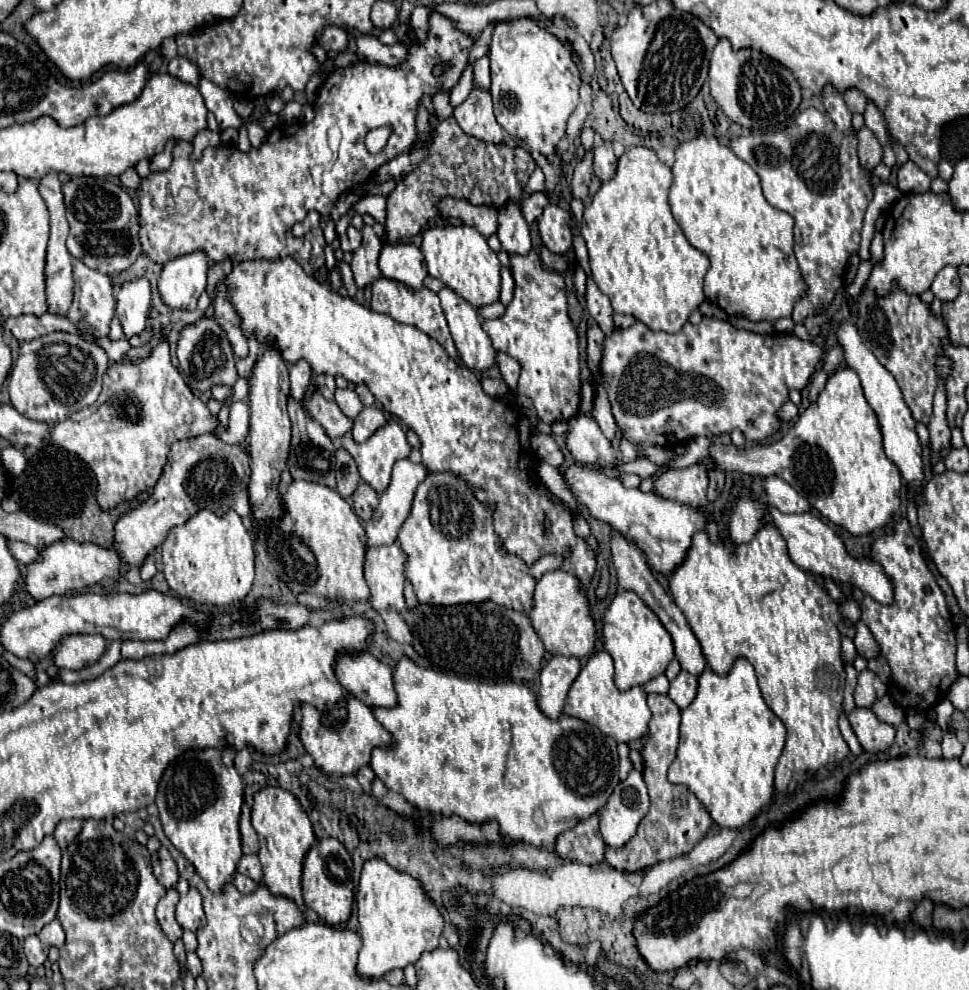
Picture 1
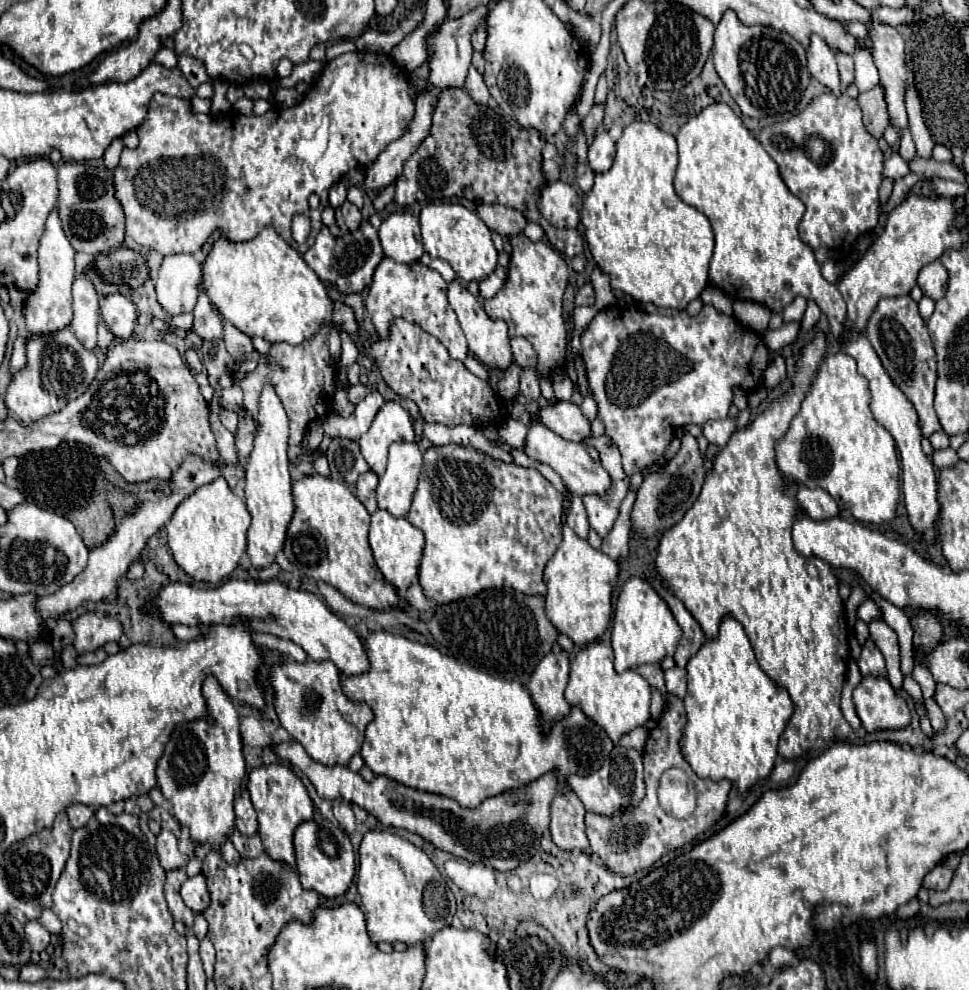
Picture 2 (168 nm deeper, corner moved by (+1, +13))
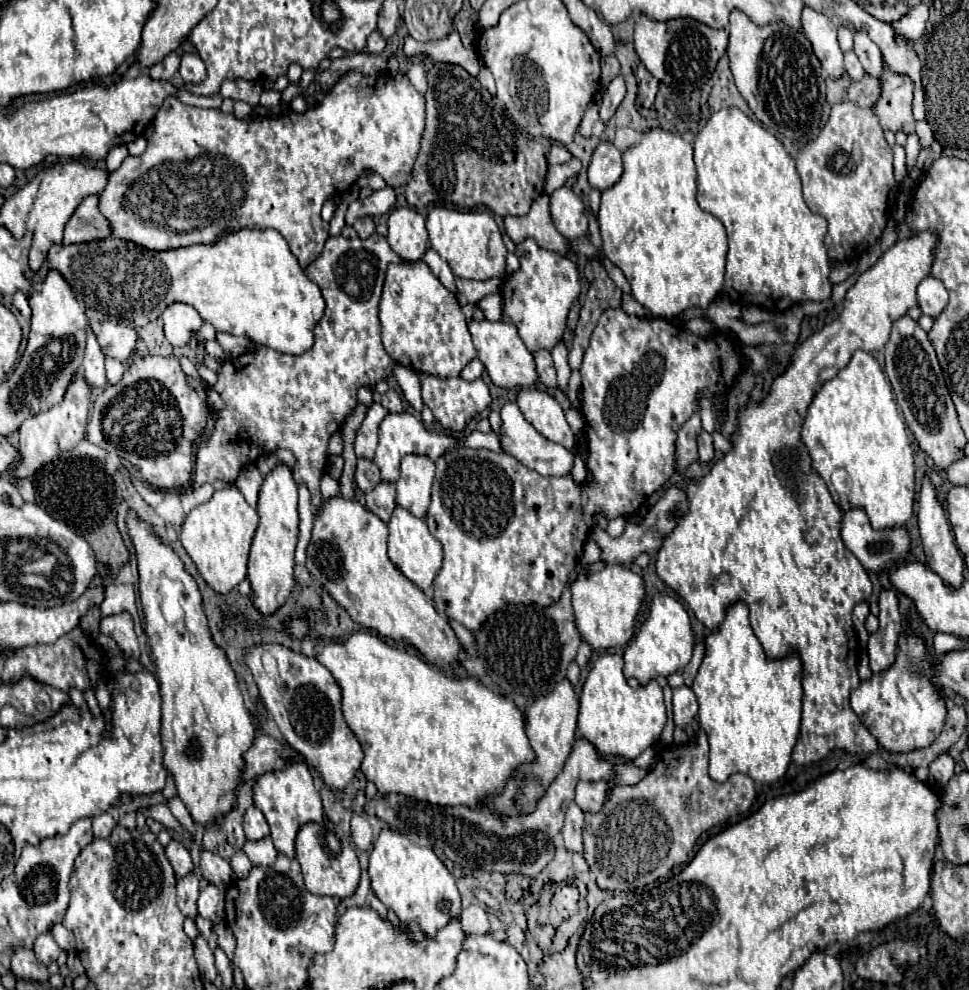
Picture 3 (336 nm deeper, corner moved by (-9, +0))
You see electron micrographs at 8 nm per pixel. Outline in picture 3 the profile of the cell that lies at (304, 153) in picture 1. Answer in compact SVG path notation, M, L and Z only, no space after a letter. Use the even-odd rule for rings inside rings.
M348 71L340 77L340 81L326 93L326 97L318 103L318 107L308 109L304 115L302 113L286 113L280 117L266 117L266 119L236 119L232 113L224 115L220 109L200 109L182 103L178 97L166 97L162 103L160 111L156 113L152 121L152 133L148 137L146 151L138 157L126 157L120 169L110 173L106 189L100 193L100 211L104 217L110 219L112 225L112 235L124 241L132 241L140 247L146 247L150 251L170 251L170 249L180 249L180 247L190 247L190 245L212 245L222 233L230 231L240 231L240 229L276 229L290 245L290 251L294 257L298 257L298 263L306 269L312 261L316 261L322 251L324 243L330 237L328 229L324 229L324 221L320 219L320 209L322 205L336 193L348 191L354 181L364 173L364 171L374 171L384 177L384 181L390 187L402 187L408 183L408 173L412 171L414 159L420 151L420 139L424 133L424 97L412 87L408 77L402 77L396 81L390 75L384 77L366 77L360 71Z

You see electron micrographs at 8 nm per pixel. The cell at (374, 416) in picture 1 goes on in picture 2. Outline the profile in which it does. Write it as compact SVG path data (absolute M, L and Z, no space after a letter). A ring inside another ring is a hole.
M378 392L368 394L362 402L356 404L356 410L350 416L336 416L330 414L324 418L322 428L330 438L348 438L348 440L358 440L364 432L368 432L376 412L384 404L384 398Z

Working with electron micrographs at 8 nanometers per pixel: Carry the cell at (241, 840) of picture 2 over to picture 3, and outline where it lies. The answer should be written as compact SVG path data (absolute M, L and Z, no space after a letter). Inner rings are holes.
M270 837L260 839L260 841L246 841L244 853L248 855L248 859L254 865L260 865L260 867L270 867L276 861L276 855L278 855Z

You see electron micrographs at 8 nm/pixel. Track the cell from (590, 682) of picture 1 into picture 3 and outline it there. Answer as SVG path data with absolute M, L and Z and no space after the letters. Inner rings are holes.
M606 653L594 661L579 696L577 734L590 741L600 755L636 759L644 749L658 741L666 719L662 689L656 681L650 681L640 689L632 689L622 675L620 655Z

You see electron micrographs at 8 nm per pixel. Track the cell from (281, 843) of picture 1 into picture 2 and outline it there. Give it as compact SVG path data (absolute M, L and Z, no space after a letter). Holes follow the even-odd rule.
M274 762L274 764L260 766L250 772L248 792L250 792L252 804L258 812L258 824L260 824L258 834L262 838L262 844L266 846L270 858L286 862L290 866L296 866L294 844L292 844L294 830L298 824L310 820L314 814L314 804L302 784L302 780L292 772L292 768Z

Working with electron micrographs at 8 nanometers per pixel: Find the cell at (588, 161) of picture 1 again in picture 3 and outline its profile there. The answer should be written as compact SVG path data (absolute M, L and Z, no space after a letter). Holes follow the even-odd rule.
M618 75L606 89L604 93L604 101L600 105L600 121L606 125L610 121L610 117L616 113L616 109L620 107L622 99L624 99L624 93L626 93L626 85L624 85L624 79L622 75Z

